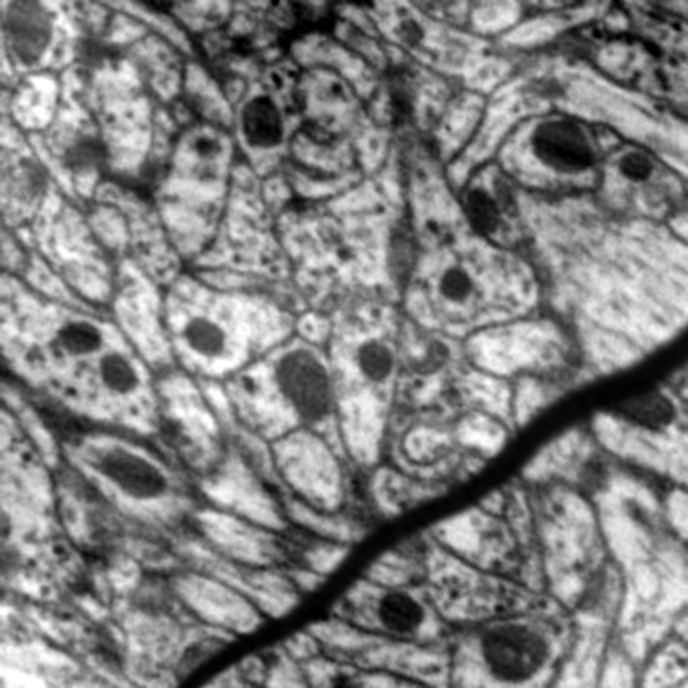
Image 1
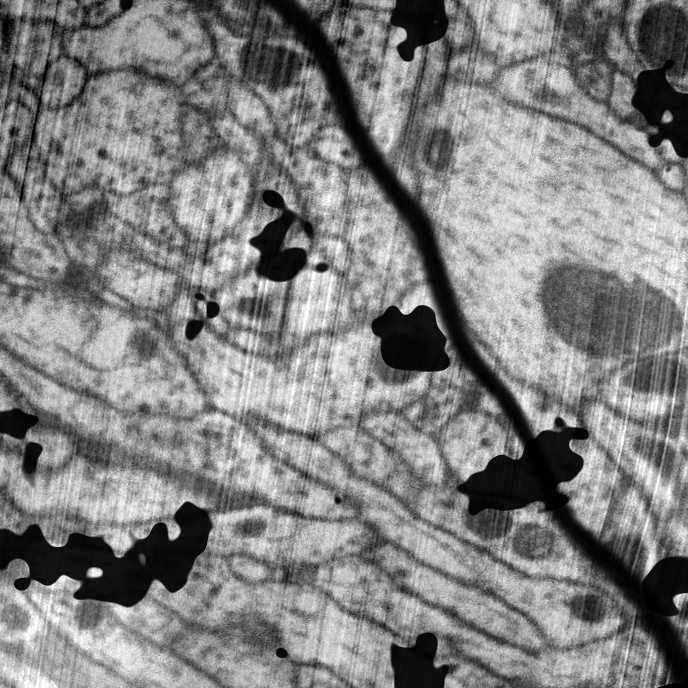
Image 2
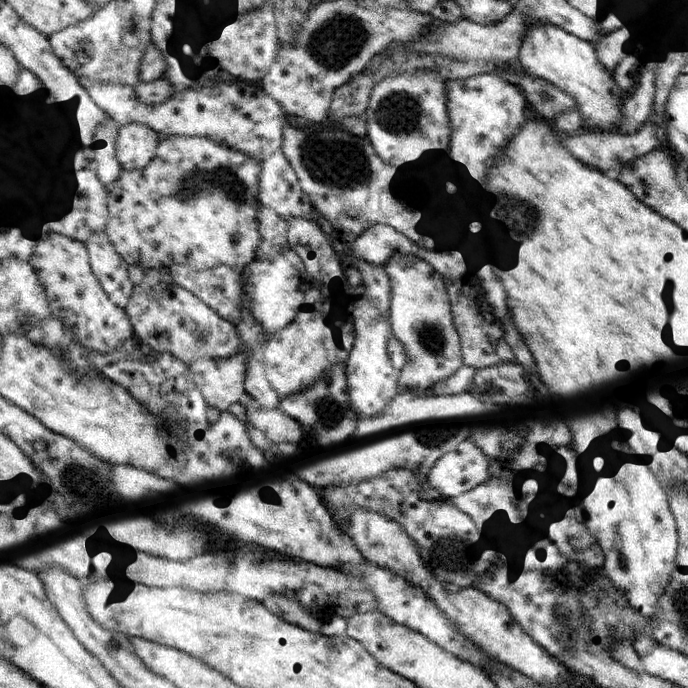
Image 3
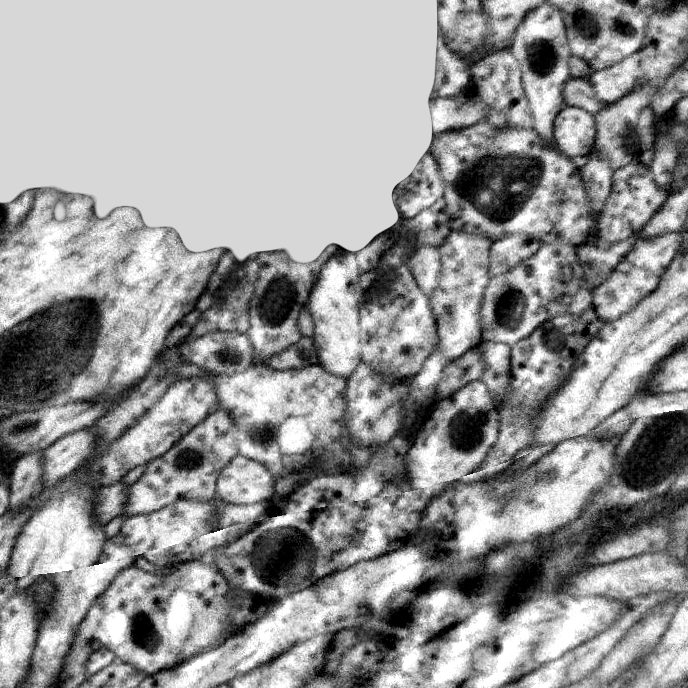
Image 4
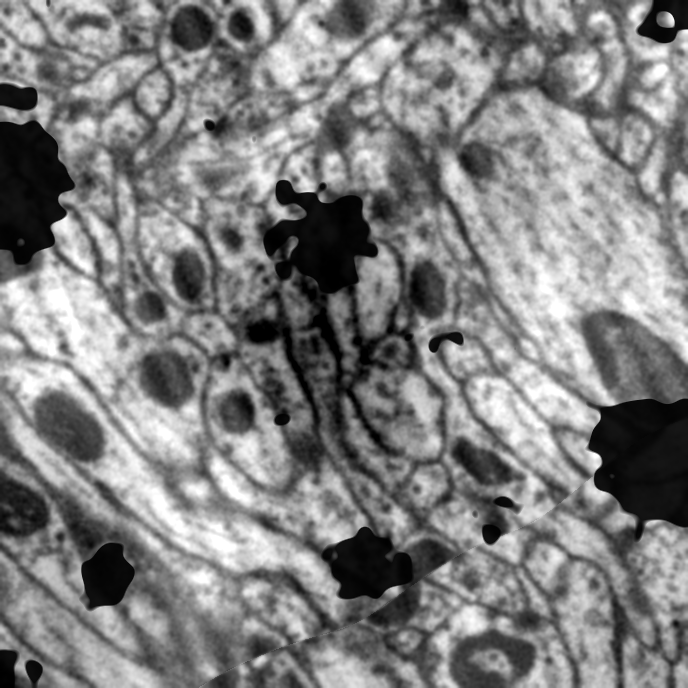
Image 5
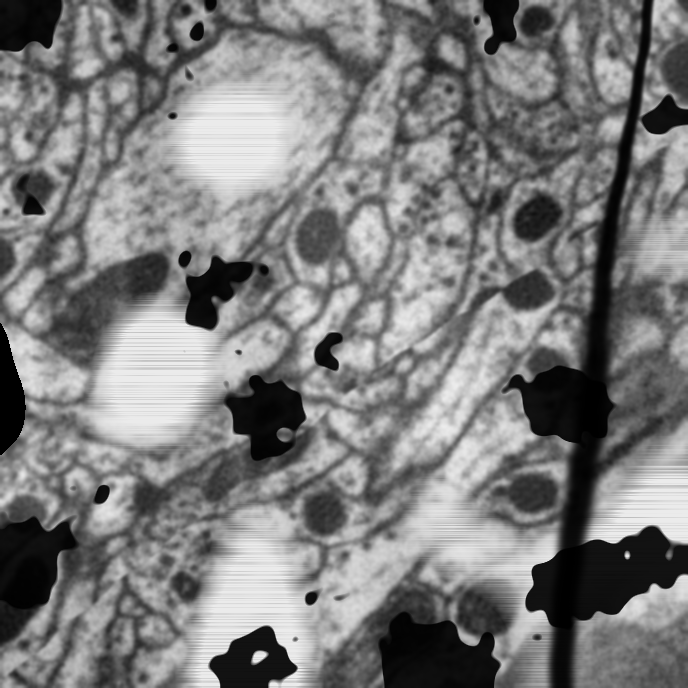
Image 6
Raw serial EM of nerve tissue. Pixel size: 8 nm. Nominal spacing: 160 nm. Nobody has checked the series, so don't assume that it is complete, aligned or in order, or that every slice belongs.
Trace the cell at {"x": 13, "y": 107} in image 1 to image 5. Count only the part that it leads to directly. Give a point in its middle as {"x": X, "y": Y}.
{"x": 152, "y": 94}

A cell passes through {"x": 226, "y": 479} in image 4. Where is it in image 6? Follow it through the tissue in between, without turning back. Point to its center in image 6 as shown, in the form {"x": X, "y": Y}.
{"x": 404, "y": 440}

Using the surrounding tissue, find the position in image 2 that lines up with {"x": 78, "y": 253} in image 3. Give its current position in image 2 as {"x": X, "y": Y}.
{"x": 14, "y": 187}

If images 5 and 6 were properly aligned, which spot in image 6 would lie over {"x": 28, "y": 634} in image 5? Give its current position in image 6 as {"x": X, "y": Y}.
{"x": 684, "y": 607}

